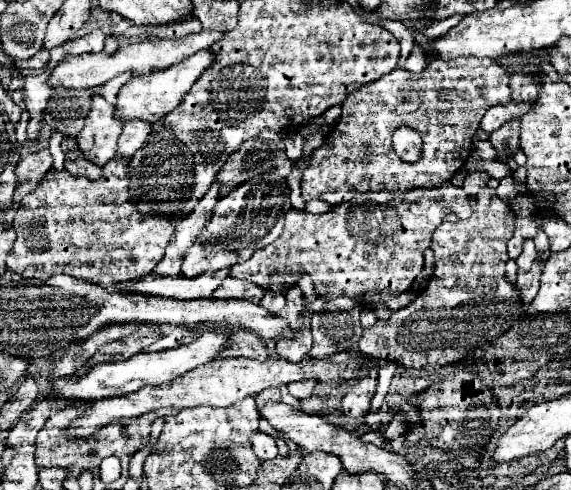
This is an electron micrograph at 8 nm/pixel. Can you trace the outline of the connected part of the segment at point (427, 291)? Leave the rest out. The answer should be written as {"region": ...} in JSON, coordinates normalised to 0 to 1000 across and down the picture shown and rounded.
{"region":[[[855,380],[839,390],[834,406],[835,424],[823,449],[774,453],[774,461],[760,473],[757,510],[764,522],[764,547],[750,584],[711,629],[690,637],[680,653],[662,653],[651,669],[637,673],[627,698],[627,714],[637,727],[697,739],[711,751],[764,755],[781,747],[785,739],[802,739],[816,731],[820,714],[869,694],[911,649],[914,620],[907,612],[907,588],[883,567],[883,543],[893,531],[886,518],[886,498],[900,473],[900,441],[890,437],[890,416],[879,412],[867,388]]]}

